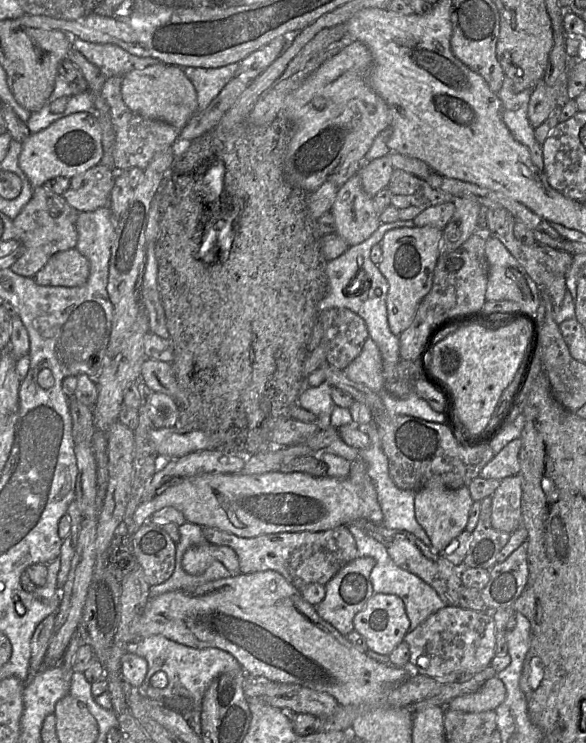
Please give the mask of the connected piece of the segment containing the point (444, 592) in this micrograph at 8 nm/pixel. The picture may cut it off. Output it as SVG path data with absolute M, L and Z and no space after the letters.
M400 530L399 532L405 536L406 540L395 541L393 545L387 547L387 552L393 563L432 586L447 607L460 607L459 591L463 584L459 568L439 554L431 553L430 549L413 534Z

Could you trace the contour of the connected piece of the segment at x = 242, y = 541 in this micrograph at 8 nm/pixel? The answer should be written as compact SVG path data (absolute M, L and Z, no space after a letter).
M348 526L319 532L279 532L249 538L218 528L203 527L203 535L209 543L227 546L235 551L239 559L239 573L274 570L297 589L311 583L325 585L347 564L359 558L355 539Z

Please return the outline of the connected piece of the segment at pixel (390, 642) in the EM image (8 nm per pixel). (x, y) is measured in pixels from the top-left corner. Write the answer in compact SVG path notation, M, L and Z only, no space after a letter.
M374 593L365 607L354 617L353 626L354 631L365 639L369 650L386 656L403 643L405 636L411 631L402 599L396 595L382 593Z

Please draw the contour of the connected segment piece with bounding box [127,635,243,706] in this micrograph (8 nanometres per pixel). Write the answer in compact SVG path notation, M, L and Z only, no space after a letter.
M152 635L137 641L127 651L132 651L148 662L148 671L141 686L141 692L148 698L161 701L171 697L186 697L199 706L211 682L220 674L243 670L229 652L218 648L191 648L162 636Z

